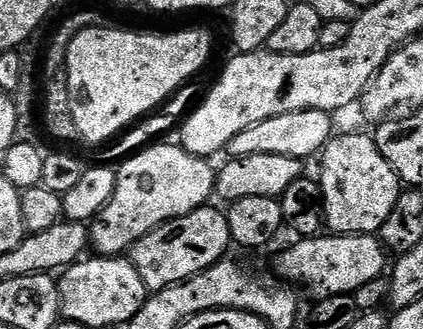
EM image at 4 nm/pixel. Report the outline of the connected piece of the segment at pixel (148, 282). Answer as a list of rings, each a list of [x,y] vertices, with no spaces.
[[[207,205],[184,217],[161,223],[152,233],[140,237],[130,248],[128,258],[140,273],[147,292],[153,293],[173,283],[183,283],[207,271],[212,264],[221,263],[229,247],[232,247],[232,240],[225,214],[221,210],[218,212],[214,205]]]

